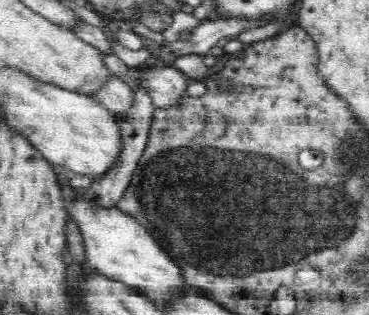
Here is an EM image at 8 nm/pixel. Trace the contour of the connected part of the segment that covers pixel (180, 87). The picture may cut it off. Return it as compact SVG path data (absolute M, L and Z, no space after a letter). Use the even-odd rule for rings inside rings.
M174 65L152 69L144 79L144 87L156 109L169 110L171 103L181 101L191 80Z

